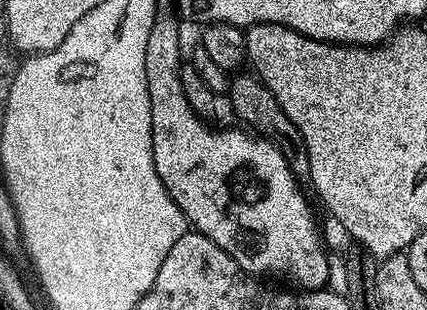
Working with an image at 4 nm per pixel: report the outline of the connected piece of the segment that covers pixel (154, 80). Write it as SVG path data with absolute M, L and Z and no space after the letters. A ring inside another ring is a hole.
M164 17L154 19L151 25L151 33L147 37L147 97L151 97L151 145L153 146L155 173L159 173L159 181L163 181L171 201L175 201L175 205L179 205L179 209L185 215L186 224L192 230L198 231L200 235L205 235L211 241L215 241L215 245L219 245L219 249L226 251L250 275L261 277L264 276L263 273L266 271L267 274L274 275L277 279L286 279L287 282L294 283L294 285L289 284L294 288L306 291L322 290L328 284L325 282L329 279L329 259L325 256L324 245L321 244L321 231L317 228L317 219L313 216L313 211L309 208L309 203L305 200L305 195L301 192L301 187L297 184L296 177L293 176L294 168L289 160L286 159L285 154L270 139L266 139L249 129L240 129L241 131L212 131L205 124L208 122L202 116L197 115L195 109L191 109L191 105L181 88L181 72L179 70L183 63L180 51L181 31L177 28L178 20L174 19L164 19Z

